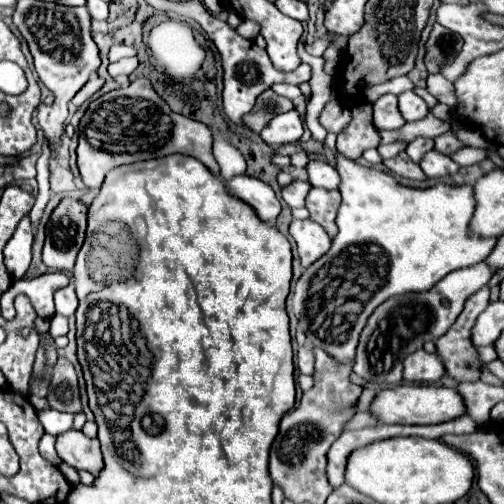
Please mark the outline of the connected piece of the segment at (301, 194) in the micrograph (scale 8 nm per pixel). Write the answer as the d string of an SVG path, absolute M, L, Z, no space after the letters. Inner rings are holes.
M292 181L288 187L282 189L282 199L290 205L290 207L304 207L304 199L310 191L310 183L308 181Z

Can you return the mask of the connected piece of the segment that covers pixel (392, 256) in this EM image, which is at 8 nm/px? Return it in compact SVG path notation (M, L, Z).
M336 153L336 159L336 169L342 177L342 205L336 217L340 231L330 251L302 273L294 293L294 313L300 321L300 329L314 347L322 347L338 361L350 361L354 359L360 331L382 301L408 291L428 291L450 271L484 261L498 239L480 237L470 231L470 219L476 207L472 185L436 183L428 189L414 189L400 185L390 173L364 167L340 153Z

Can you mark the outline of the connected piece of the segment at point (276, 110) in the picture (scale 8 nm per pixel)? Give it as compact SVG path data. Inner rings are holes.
M272 89L264 91L258 99L256 99L256 105L252 109L252 113L244 115L244 125L256 133L260 133L276 115L280 113L286 113L294 109L292 101L286 99L286 97L280 97L276 95Z

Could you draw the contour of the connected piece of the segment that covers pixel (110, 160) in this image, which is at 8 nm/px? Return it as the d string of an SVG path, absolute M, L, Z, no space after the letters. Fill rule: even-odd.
M136 79L128 87L110 91L90 103L80 121L80 143L78 143L78 169L86 187L100 189L106 173L114 167L184 153L204 163L216 177L220 167L212 155L212 133L210 129L194 119L174 113L156 95L148 79Z

